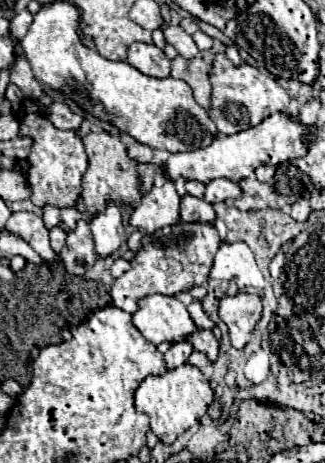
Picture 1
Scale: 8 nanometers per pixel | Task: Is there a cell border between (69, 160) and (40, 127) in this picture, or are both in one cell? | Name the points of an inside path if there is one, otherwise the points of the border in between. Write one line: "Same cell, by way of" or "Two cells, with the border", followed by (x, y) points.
Same cell, by way of (51, 146)

